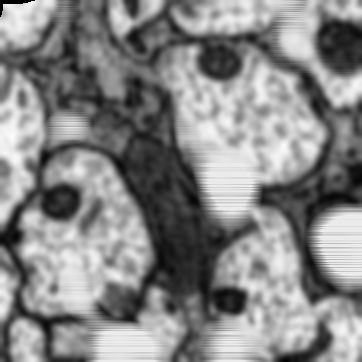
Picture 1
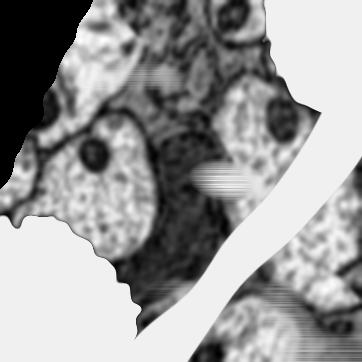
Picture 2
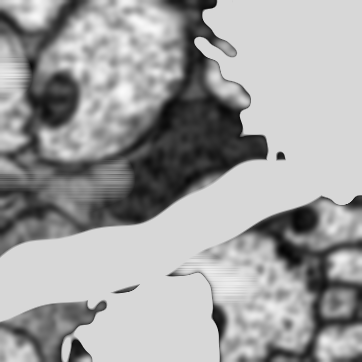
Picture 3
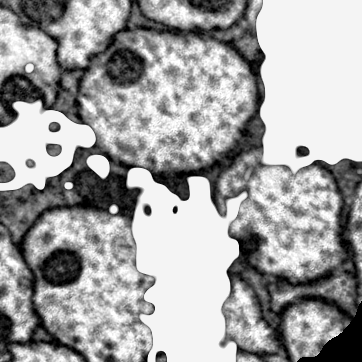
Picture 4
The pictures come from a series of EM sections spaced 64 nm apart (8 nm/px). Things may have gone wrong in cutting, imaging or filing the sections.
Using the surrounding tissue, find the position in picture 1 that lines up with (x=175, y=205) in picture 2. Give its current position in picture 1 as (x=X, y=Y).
(x=158, y=206)

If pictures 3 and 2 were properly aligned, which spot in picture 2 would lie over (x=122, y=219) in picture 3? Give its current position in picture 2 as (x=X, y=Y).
(x=166, y=143)

